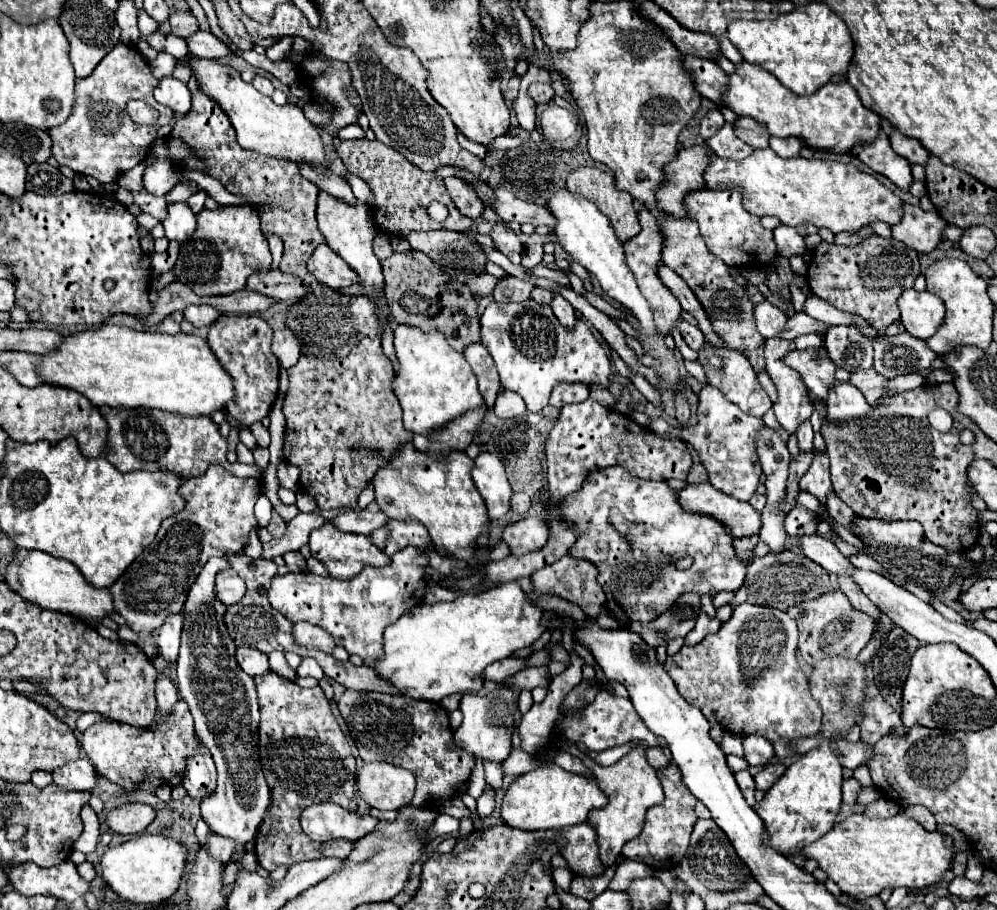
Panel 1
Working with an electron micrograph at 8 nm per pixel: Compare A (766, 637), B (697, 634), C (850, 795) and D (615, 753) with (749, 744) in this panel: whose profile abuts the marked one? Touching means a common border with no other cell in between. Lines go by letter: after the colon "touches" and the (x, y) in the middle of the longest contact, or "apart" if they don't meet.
A: touches (766, 739)
B: apart
C: apart
D: apart

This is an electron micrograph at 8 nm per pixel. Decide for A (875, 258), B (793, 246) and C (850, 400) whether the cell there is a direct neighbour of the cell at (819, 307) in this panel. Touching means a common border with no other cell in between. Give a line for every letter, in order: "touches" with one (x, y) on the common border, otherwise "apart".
A: touches (840, 309)
B: apart
C: apart

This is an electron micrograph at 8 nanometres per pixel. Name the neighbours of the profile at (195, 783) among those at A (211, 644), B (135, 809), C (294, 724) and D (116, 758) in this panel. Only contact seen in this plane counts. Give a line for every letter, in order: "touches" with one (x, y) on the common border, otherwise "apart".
A: touches (215, 770)
B: apart
C: apart
D: touches (186, 763)

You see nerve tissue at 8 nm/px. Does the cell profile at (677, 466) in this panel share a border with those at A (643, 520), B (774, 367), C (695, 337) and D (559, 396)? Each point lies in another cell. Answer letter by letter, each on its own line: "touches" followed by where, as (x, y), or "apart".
A: touches (606, 468)
B: apart
C: apart
D: touches (575, 402)

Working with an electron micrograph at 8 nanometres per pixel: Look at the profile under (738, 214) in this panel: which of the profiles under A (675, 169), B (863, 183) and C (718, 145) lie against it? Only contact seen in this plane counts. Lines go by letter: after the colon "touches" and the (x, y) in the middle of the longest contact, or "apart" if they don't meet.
A: touches (686, 195)
B: touches (740, 195)
C: apart

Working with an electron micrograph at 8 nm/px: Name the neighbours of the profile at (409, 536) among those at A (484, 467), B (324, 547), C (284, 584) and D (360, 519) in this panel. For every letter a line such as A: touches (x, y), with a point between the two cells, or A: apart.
A: apart
B: touches (378, 547)
C: touches (413, 545)
D: touches (378, 527)

